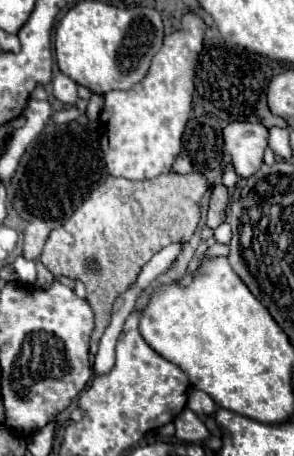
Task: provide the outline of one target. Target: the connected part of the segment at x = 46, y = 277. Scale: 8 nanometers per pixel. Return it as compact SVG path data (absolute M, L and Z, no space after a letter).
M36 261L36 265L38 265L38 277L36 277L34 285L40 287L40 289L48 289L52 285L52 281L54 281L54 275L40 261Z

